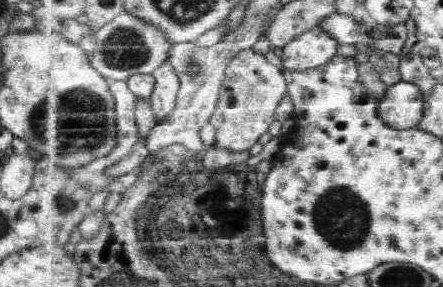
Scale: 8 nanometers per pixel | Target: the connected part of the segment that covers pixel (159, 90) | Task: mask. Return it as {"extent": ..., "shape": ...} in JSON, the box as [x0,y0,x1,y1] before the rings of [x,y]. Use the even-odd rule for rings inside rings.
{"extent":[150,61,181,123],"shape":[[[169,61],[152,75],[156,78],[156,84],[150,102],[156,120],[161,123],[175,110],[176,100],[181,88],[180,76]]]}

